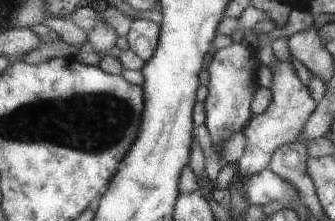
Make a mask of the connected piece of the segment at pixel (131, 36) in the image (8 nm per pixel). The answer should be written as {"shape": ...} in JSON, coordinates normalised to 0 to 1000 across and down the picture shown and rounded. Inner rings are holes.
{"shape":[[[403,86],[388,109],[373,163],[382,222],[394,226],[427,281],[457,244],[463,226],[478,113],[433,86]]]}

